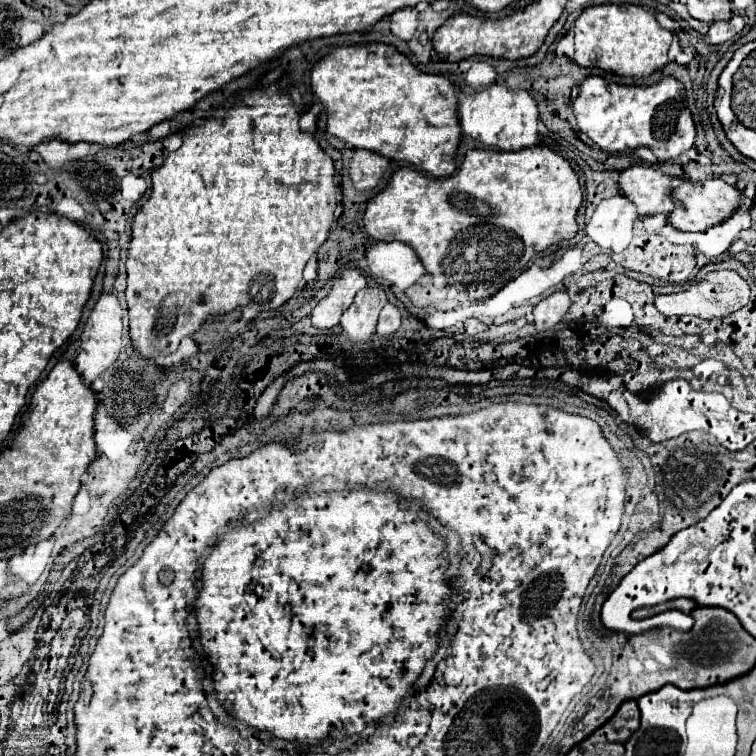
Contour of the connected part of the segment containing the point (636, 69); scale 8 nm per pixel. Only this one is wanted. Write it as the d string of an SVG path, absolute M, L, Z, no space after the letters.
M603 3L583 9L573 25L575 31L575 63L581 67L599 67L617 75L647 77L655 69L667 65L667 51L673 33L663 29L655 13L639 5Z

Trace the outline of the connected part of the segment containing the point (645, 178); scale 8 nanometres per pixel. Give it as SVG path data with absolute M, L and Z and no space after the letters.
M635 165L619 173L619 187L623 195L637 207L641 217L665 213L669 215L675 209L671 191L673 177L663 175L659 169Z

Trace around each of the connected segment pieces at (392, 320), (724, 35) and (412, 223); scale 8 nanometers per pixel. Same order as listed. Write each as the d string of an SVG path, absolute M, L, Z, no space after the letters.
M387 303L381 311L381 317L379 317L379 323L377 323L377 335L379 337L387 337L387 335L393 335L397 333L401 325L401 313L395 305Z
M733 15L729 21L715 21L715 23L711 23L709 33L707 33L709 43L719 45L719 43L725 43L725 41L733 39L743 29L743 25L745 25L745 21L743 21L741 15Z
M535 145L535 147L527 147L527 149L521 149L521 151L515 151L515 153L501 153L501 151L485 151L485 149L471 149L467 151L461 167L449 175L449 177L441 177L441 179L435 179L435 177L429 177L429 175L423 175L411 167L401 167L397 169L389 183L385 185L385 189L381 189L377 195L373 195L367 203L365 203L365 211L363 211L363 227L365 231L377 239L377 241L401 241L401 243L407 243L415 253L417 257L423 261L423 267L429 275L443 275L445 273L445 259L447 259L447 279L451 283L459 283L459 285L477 285L477 283L487 283L487 285L493 285L493 287L503 287L505 283L509 283L513 277L517 277L521 271L525 271L529 259L533 255L537 255L539 251L547 249L549 245L553 243L559 243L561 239L571 239L575 233L577 233L577 223L575 223L575 215L577 215L577 209L581 205L581 187L579 187L579 179L577 179L577 173L571 169L571 165L557 153L553 153L549 147L545 145Z

